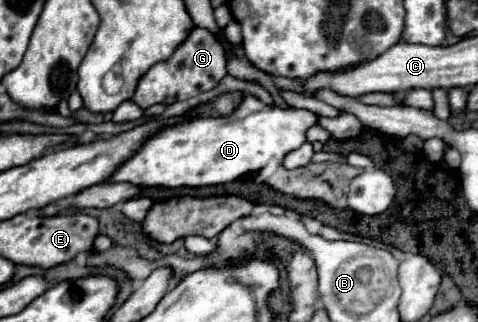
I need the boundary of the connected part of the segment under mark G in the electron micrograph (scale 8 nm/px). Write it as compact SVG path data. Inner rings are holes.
M195 27L189 35L189 39L177 47L177 51L173 53L173 57L169 61L157 63L153 65L141 79L139 85L135 89L135 95L131 97L131 101L135 101L141 109L149 109L155 103L175 103L175 101L183 101L189 97L195 97L203 91L213 89L225 75L227 57L225 57L225 49L221 47L221 43L217 41L217 37L213 37L213 33L207 33L205 29Z

